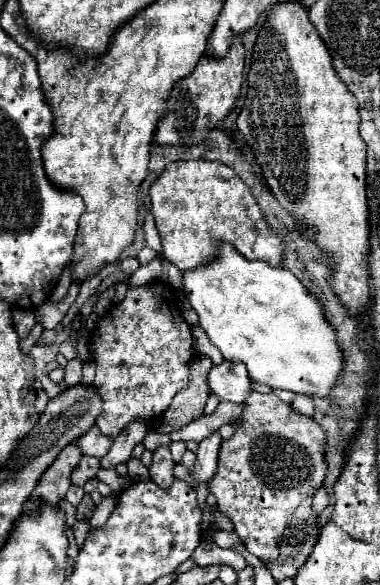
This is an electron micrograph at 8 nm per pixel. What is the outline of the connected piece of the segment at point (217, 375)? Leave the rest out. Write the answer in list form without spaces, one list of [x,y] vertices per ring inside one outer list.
[[[224,361],[222,365],[214,365],[208,373],[208,385],[222,401],[244,403],[250,393],[250,383],[252,381],[244,363]]]

